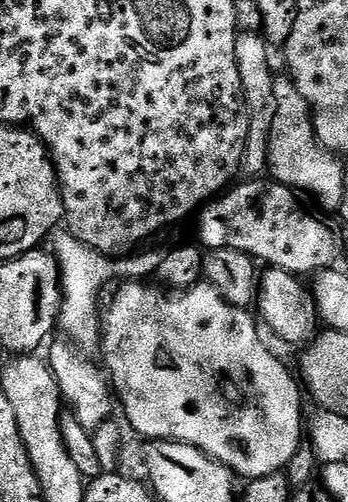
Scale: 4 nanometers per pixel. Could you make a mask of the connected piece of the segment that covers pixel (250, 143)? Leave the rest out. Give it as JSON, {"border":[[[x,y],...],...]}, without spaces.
{"border":[[[239,31],[235,47],[236,64],[237,71],[240,72],[241,88],[245,94],[246,109],[249,112],[249,132],[242,172],[250,180],[259,179],[269,167],[269,136],[278,107],[274,91],[276,74],[275,71],[272,72],[268,52],[269,45],[260,32]]]}

